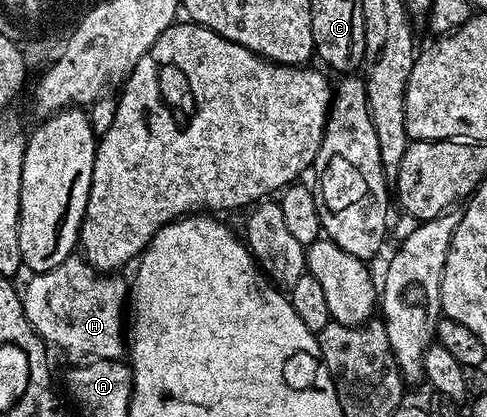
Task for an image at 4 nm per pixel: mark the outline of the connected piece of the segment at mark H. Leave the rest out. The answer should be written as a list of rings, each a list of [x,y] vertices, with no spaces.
[[[73,254],[63,260],[54,270],[37,272],[22,288],[24,313],[37,336],[49,345],[57,344],[68,352],[80,356],[76,358],[95,358],[97,360],[115,360],[126,352],[126,332],[120,328],[120,319],[126,316],[126,301],[130,296],[130,284],[120,274],[101,274],[79,255]]]

